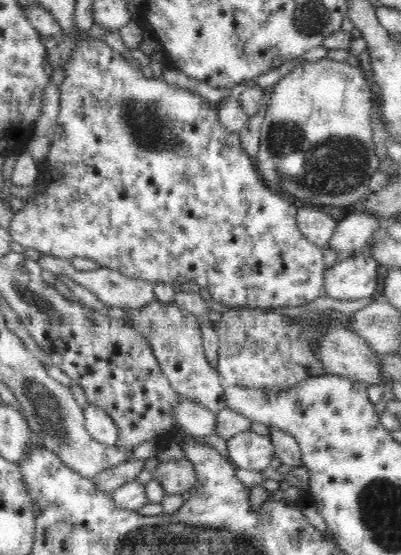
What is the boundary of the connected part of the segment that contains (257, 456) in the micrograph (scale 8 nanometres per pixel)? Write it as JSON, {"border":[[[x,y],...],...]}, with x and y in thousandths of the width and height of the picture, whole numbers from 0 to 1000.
{"border":[[[618,775],[566,795],[569,818],[591,845],[648,849],[676,841],[683,805],[668,784],[646,786]]]}

